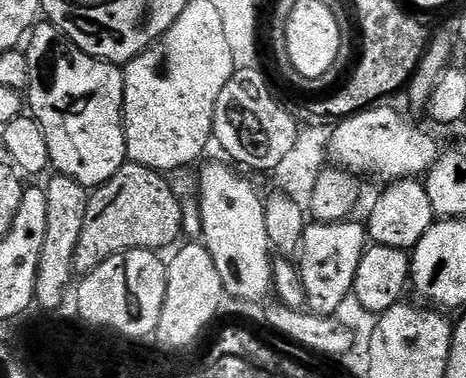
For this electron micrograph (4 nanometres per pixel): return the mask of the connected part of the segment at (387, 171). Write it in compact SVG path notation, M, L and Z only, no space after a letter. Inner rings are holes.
M372 106L339 121L332 129L327 155L337 168L357 177L373 176L383 182L423 177L439 158L442 148L432 136L403 120L392 108Z

